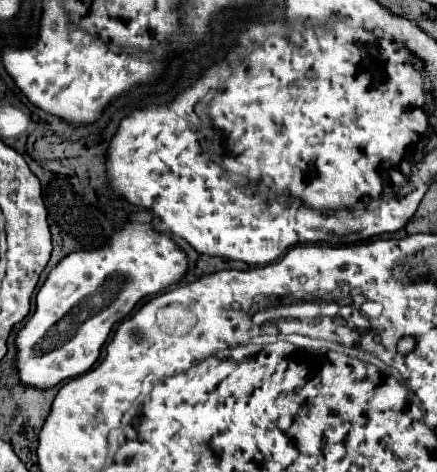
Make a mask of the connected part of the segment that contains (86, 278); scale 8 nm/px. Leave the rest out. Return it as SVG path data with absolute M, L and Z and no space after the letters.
M138 211L128 217L126 225L114 229L106 243L90 251L74 251L60 259L60 263L48 273L44 285L36 295L36 309L28 323L16 335L16 369L20 383L34 389L50 389L66 379L74 379L78 373L92 369L100 357L100 349L108 339L112 327L132 313L138 301L154 296L158 291L176 285L188 271L186 253L166 235L152 227L152 215L148 211Z

